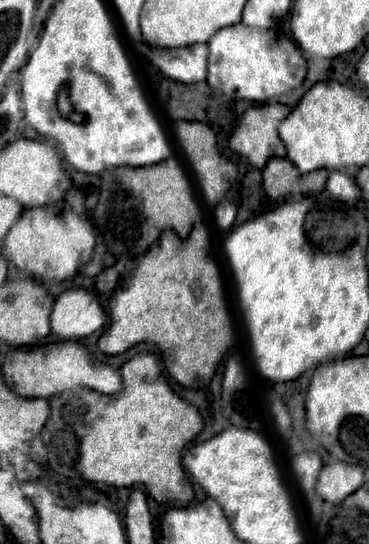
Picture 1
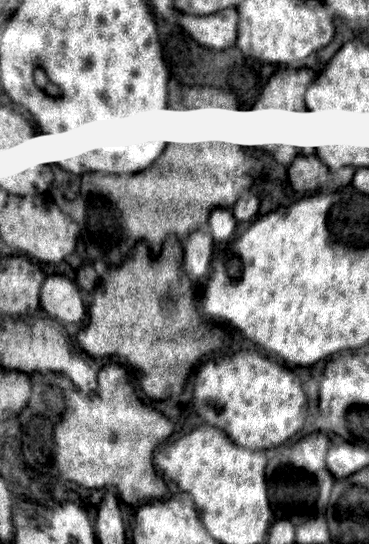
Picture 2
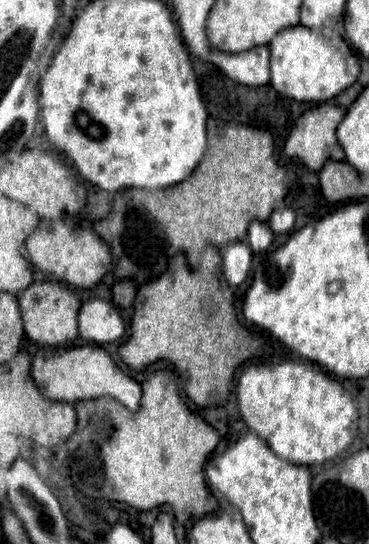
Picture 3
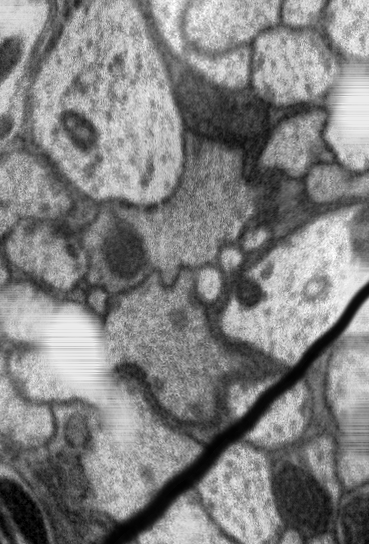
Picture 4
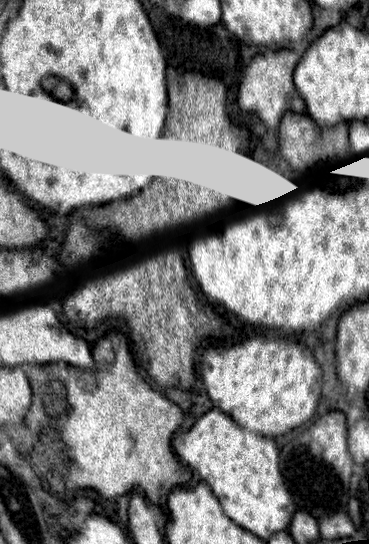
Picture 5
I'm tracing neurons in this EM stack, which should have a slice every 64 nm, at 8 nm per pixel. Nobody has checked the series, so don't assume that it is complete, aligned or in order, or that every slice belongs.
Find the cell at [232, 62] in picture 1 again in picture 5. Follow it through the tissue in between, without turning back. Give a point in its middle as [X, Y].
[259, 7]

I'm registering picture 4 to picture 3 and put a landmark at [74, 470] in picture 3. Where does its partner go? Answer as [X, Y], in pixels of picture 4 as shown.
[53, 471]

